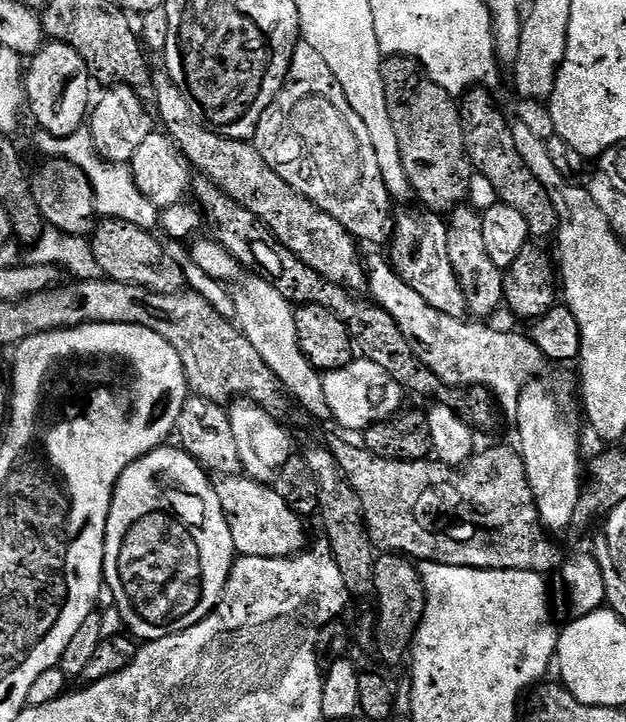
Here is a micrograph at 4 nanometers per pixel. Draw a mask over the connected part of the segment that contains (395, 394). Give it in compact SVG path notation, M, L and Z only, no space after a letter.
M368 362L362 364L361 368L351 369L352 376L344 376L348 374L342 368L323 375L324 394L331 417L346 431L357 434L363 434L373 424L391 421L395 417L392 415L403 406L406 398L404 389L380 366Z

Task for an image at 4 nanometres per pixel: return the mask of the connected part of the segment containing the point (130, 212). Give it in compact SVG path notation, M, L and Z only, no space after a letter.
M81 130L69 136L51 136L49 132L37 131L36 148L45 152L45 157L69 160L78 166L90 178L92 189L96 195L96 210L101 217L109 220L130 222L139 228L155 229L158 224L158 209L150 197L142 194L136 185L133 169L128 164L113 164L105 160L96 150L96 143L92 140L91 131Z

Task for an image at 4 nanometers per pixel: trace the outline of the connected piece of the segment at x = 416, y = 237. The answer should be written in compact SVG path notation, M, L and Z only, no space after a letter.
M419 210L397 211L390 241L390 262L400 278L419 293L430 306L450 318L465 320L468 316L465 294L450 262L448 252L449 227L439 213Z

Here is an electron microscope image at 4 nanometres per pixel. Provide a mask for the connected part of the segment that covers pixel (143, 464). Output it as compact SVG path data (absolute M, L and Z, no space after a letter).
M168 447L147 452L120 475L104 535L104 582L114 592L115 611L140 642L173 636L206 619L220 605L237 555L213 477L183 448Z

